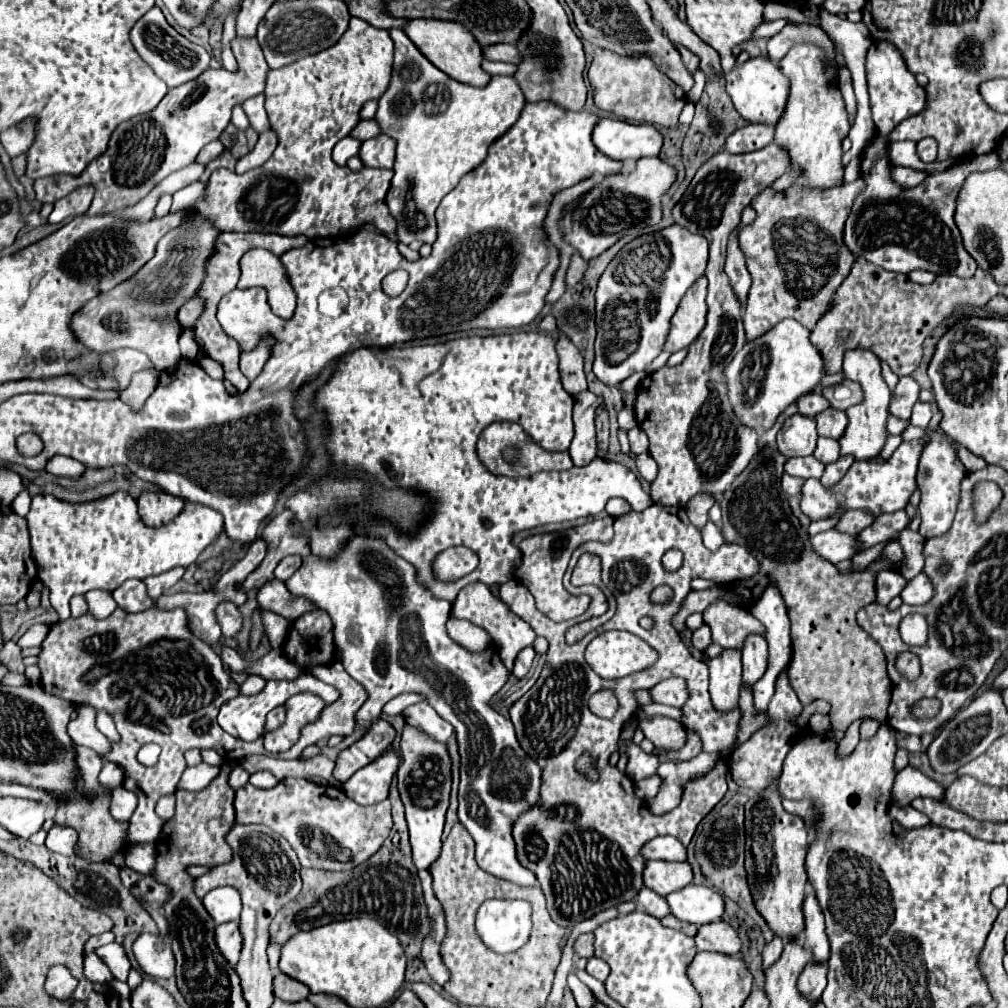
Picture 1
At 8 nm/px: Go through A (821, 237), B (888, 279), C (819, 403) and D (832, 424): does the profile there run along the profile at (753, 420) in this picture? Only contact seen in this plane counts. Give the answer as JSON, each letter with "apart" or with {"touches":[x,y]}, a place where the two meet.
{"A":{"touches":[780,321]},"B":{"touches":[817,352]},"C":{"touches":[804,394]},"D":"apart"}

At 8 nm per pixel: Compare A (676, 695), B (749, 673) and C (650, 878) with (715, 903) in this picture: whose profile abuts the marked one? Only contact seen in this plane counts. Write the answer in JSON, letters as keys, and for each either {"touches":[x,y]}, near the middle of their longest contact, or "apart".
{"A":"apart","B":"apart","C":{"touches":[679,889]}}

